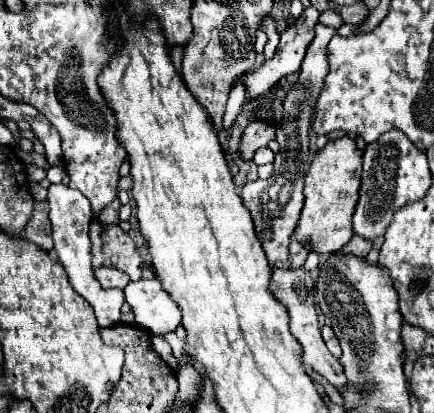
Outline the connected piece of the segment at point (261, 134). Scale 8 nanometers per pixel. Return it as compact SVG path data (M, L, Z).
M251 122L243 132L241 142L241 158L251 160L259 148L265 148L271 140L275 140L275 124L273 122Z

